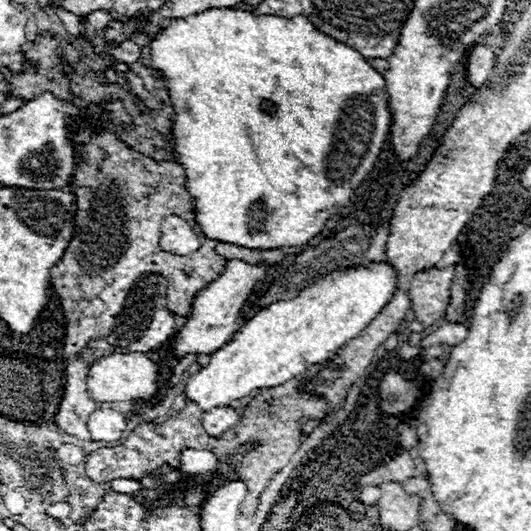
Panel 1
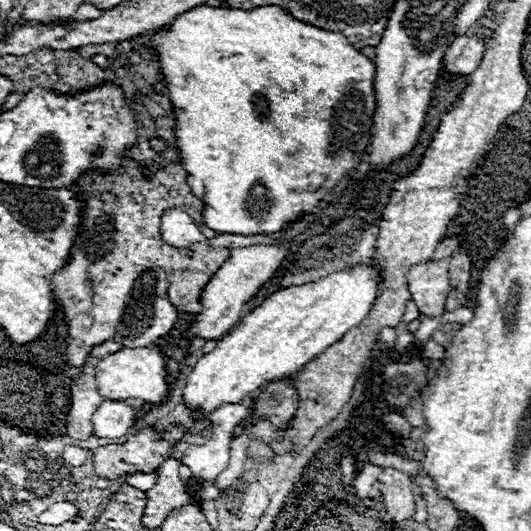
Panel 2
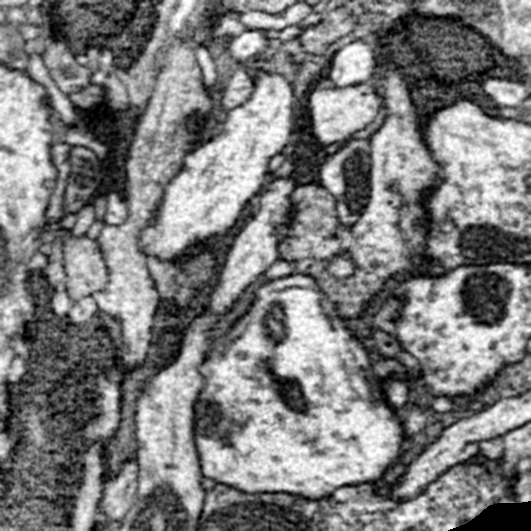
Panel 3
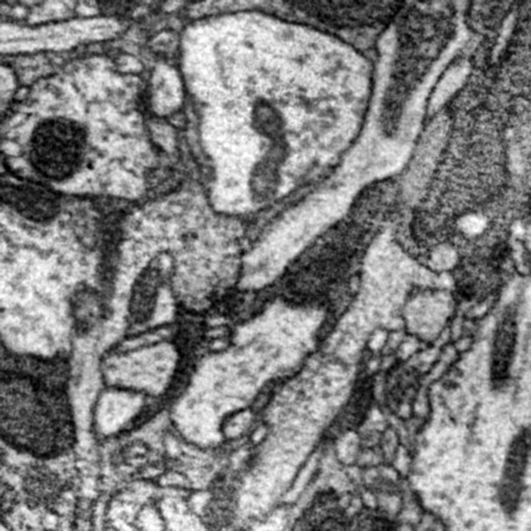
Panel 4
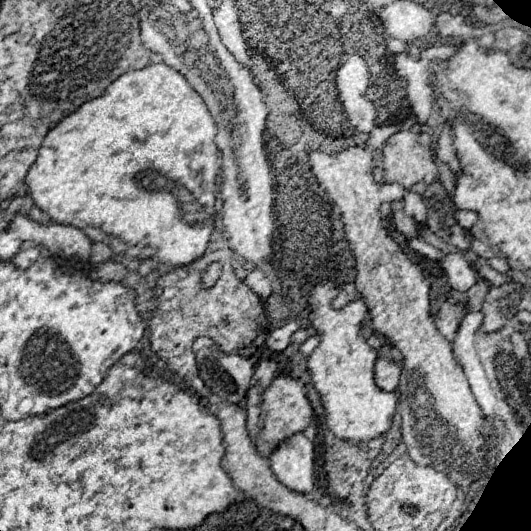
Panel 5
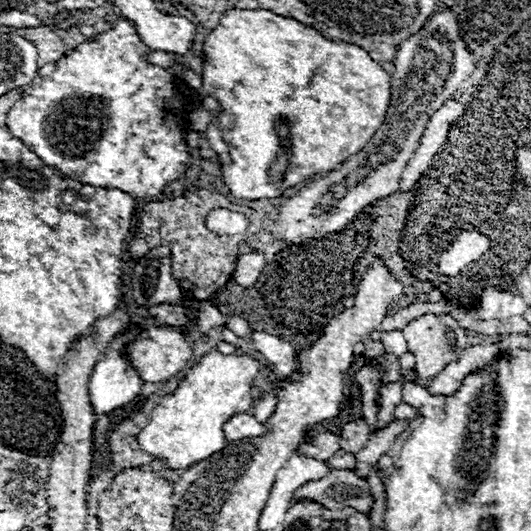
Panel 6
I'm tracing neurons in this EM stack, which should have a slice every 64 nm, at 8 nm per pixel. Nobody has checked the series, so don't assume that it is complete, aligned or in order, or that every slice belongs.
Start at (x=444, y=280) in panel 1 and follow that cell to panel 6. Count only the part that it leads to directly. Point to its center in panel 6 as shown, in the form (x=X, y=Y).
(x=436, y=341)

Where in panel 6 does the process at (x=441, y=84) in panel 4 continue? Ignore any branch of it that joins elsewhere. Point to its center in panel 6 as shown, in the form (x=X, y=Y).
(x=439, y=124)

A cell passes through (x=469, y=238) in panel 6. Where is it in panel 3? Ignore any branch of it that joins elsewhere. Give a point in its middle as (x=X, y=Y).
(x=81, y=310)

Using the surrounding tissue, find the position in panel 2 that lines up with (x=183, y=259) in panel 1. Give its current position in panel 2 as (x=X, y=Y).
(x=182, y=254)

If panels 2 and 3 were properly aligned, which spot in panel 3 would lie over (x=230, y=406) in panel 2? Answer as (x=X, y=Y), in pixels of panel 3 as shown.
(x=242, y=106)

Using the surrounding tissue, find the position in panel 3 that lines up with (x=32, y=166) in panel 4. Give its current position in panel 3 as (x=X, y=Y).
(x=500, y=280)

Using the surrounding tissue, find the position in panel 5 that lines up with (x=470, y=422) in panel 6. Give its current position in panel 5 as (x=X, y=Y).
(x=504, y=168)

